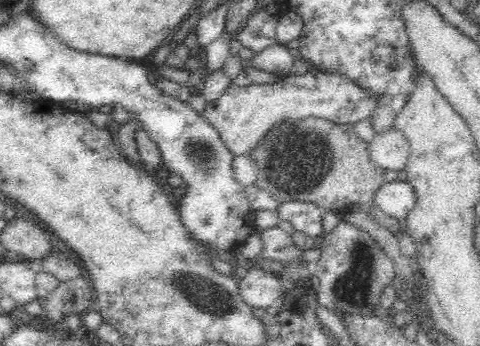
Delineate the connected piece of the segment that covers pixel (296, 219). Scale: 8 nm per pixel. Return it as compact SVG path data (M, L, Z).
M287 201L278 206L279 219L288 221L295 231L313 237L317 242L326 234L323 230L322 210L318 205Z

